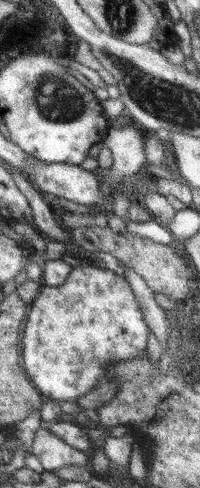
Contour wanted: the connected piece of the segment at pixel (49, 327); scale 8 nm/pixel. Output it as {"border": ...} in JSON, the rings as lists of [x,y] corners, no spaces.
{"border":[[[80,265],[72,269],[66,283],[58,287],[42,286],[40,294],[30,302],[29,319],[26,320],[25,349],[26,373],[40,390],[40,395],[49,397],[40,410],[41,418],[47,422],[60,419],[61,404],[84,395],[94,386],[106,381],[104,377],[110,365],[140,357],[148,341],[148,325],[140,311],[139,301],[126,279],[107,269]]]}

